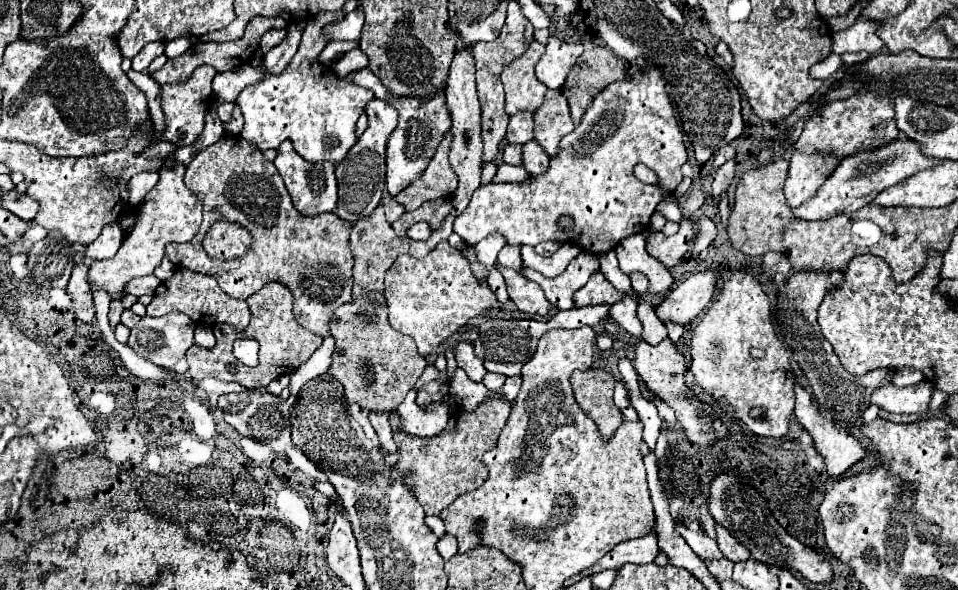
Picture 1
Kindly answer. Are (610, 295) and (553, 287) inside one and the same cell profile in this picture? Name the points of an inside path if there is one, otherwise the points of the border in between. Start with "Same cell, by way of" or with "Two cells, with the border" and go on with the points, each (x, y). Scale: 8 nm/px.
Two cells, with the border (576, 307), (573, 296), (577, 293), (577, 290), (585, 286), (591, 274), (599, 268)

